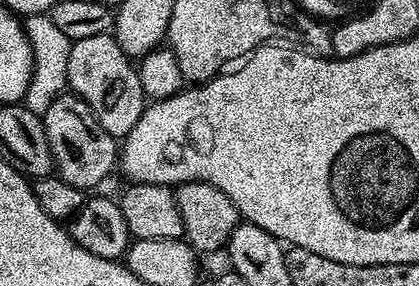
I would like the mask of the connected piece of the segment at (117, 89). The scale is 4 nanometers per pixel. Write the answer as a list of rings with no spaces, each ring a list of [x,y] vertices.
[[[112,32],[91,35],[71,44],[71,55],[67,55],[67,89],[91,107],[103,131],[124,139],[131,127],[139,123],[139,115],[143,115],[147,104],[137,70],[138,66],[120,49]]]

